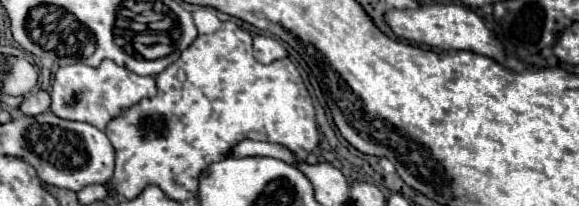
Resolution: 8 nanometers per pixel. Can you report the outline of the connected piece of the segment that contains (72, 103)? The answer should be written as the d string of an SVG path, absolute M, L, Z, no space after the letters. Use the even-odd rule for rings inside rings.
M105 59L99 67L89 67L83 63L61 67L51 85L51 111L69 121L85 121L97 129L105 129L115 117L121 117L131 105L139 103L143 97L153 97L157 93L153 77L141 77L125 67L115 65Z

